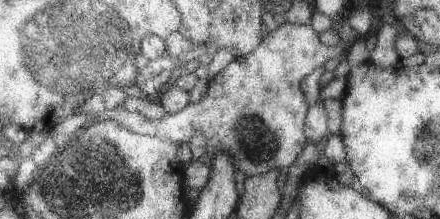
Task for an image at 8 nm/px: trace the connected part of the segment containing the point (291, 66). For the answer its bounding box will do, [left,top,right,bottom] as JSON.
[90,23,350,176]

